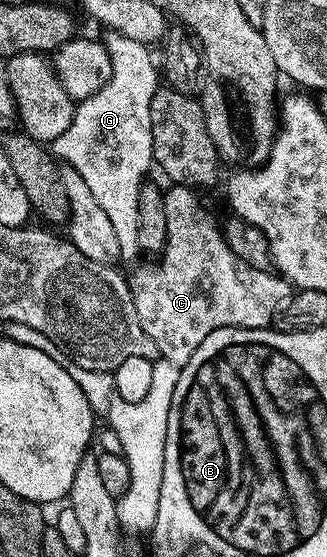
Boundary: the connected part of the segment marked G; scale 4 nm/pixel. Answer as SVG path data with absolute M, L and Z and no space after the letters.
M108 31L103 41L112 62L112 76L109 81L93 97L76 105L71 128L63 132L51 144L54 157L60 160L68 169L79 172L87 188L91 188L91 196L99 203L99 208L107 212L111 224L115 228L115 236L119 236L121 258L138 257L139 244L139 192L146 181L145 173L153 161L153 104L154 98L161 89L161 72L151 58L152 51L142 42L133 41L117 31Z

